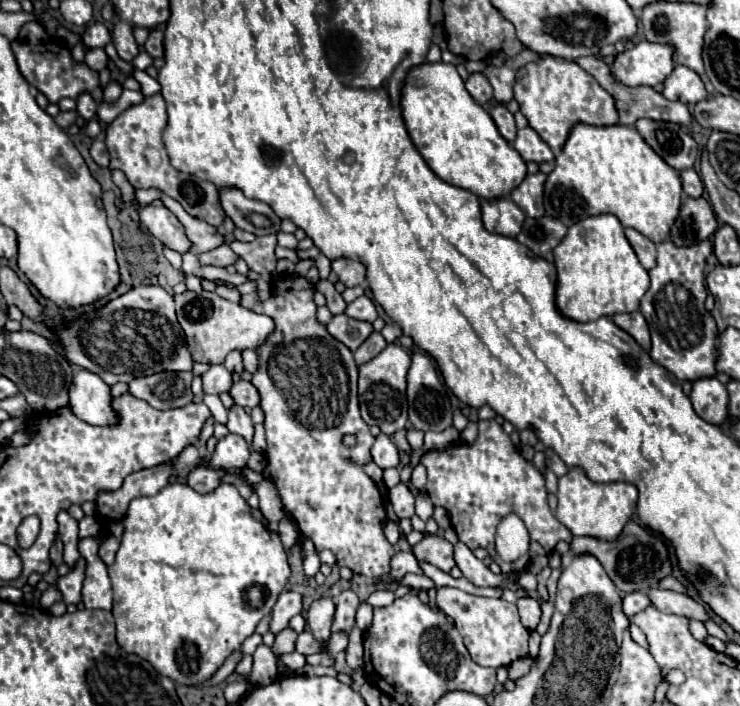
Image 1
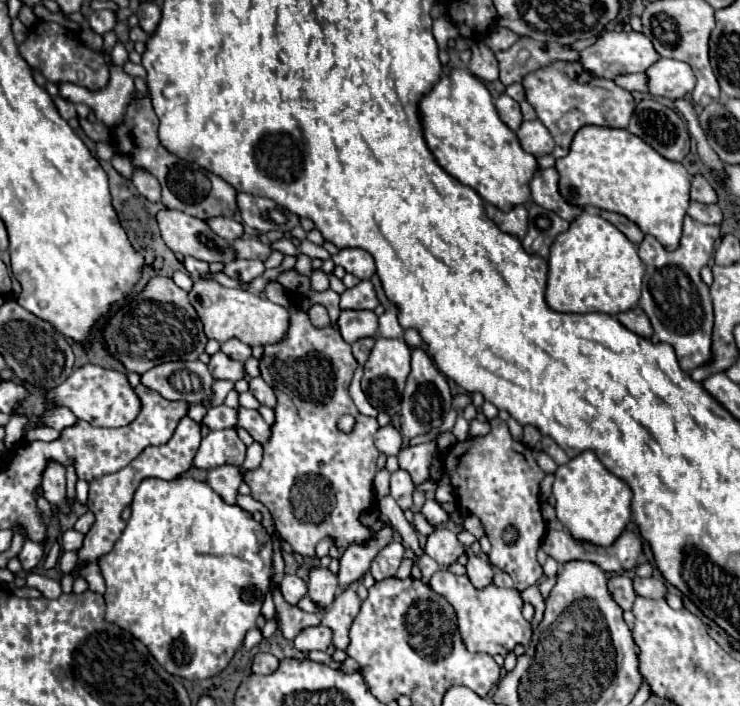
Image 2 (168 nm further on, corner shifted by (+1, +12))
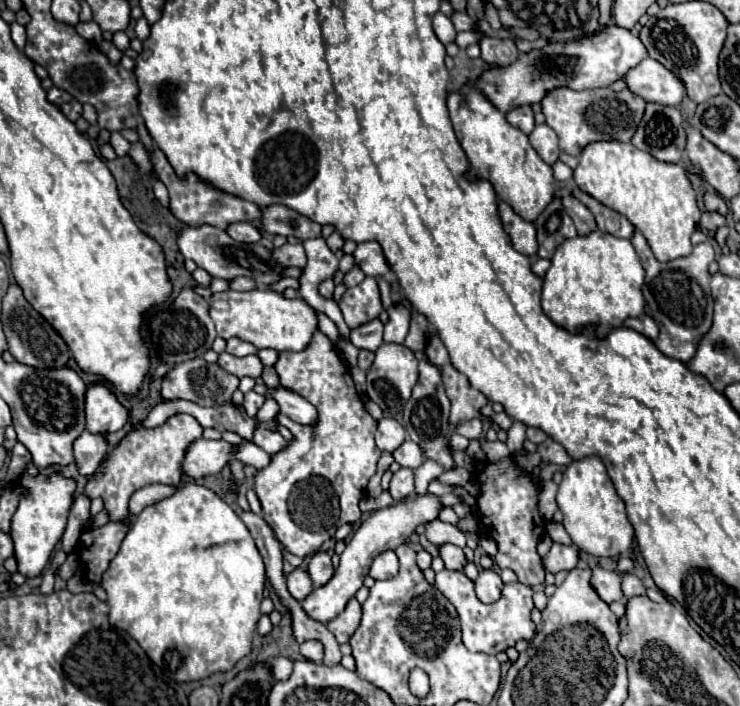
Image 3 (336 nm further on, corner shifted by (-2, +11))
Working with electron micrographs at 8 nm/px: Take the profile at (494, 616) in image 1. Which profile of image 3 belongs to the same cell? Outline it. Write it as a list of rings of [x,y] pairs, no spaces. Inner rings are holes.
[[[443,569],[435,577],[435,587],[455,605],[459,619],[461,619],[461,631],[463,631],[463,643],[469,651],[483,651],[489,655],[497,655],[499,651],[505,651],[507,647],[513,647],[519,639],[531,641],[535,635],[535,625],[531,621],[531,609],[533,609],[533,591],[527,585],[521,583],[507,583],[503,587],[501,599],[485,605],[477,599],[473,581],[465,577],[461,571],[449,571]]]

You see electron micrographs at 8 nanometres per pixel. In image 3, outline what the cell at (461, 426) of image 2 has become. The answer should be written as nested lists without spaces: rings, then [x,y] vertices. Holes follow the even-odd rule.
[[[453,433],[453,435],[449,437],[445,449],[447,449],[449,453],[453,453],[453,451],[465,451],[467,445],[469,445],[469,439],[467,439],[467,437],[463,437],[463,435],[459,435],[459,433]]]

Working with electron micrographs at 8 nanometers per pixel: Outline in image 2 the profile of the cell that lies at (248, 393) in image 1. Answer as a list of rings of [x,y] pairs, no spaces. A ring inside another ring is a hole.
[[[260,376],[250,380],[250,392],[258,398],[258,402],[262,402],[262,404],[266,404],[266,406],[270,406],[270,408],[276,406],[276,396],[274,396],[272,388],[270,388]]]

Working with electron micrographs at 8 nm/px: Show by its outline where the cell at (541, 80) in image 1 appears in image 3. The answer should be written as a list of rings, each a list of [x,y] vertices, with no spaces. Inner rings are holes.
[[[559,87],[549,91],[547,97],[541,101],[541,105],[547,125],[559,137],[559,149],[573,157],[579,157],[585,145],[593,141],[631,141],[645,113],[645,101],[639,95],[633,95],[629,89],[615,93],[609,87],[585,89],[585,91]]]

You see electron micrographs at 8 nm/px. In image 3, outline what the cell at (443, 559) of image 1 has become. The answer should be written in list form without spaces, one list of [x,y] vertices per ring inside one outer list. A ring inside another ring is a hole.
[[[449,543],[441,545],[441,559],[445,561],[445,569],[451,569],[451,571],[463,571],[463,567],[467,565],[463,549]]]

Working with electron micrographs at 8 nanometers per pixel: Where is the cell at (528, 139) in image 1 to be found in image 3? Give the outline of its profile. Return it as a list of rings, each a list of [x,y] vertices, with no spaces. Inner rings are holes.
[[[535,125],[533,133],[529,135],[529,143],[531,147],[541,155],[541,159],[549,165],[553,165],[557,159],[559,159],[559,139],[557,139],[557,133],[547,127],[547,125]]]

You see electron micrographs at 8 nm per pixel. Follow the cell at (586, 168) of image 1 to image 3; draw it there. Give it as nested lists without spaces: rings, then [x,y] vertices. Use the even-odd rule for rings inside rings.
[[[597,141],[581,151],[575,183],[581,191],[627,217],[645,235],[657,261],[671,261],[691,253],[691,233],[699,225],[701,211],[687,171],[681,165],[661,163],[633,143]]]

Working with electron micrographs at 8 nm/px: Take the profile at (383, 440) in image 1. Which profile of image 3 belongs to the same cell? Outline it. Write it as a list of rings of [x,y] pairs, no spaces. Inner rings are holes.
[[[381,419],[375,441],[381,451],[393,453],[405,441],[405,429],[395,419]]]

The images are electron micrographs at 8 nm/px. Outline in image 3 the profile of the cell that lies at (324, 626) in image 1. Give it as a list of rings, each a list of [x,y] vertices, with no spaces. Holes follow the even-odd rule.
[[[317,551],[317,553],[311,557],[311,561],[309,561],[309,565],[307,565],[307,571],[309,571],[315,587],[325,585],[325,583],[333,577],[331,557],[329,557],[325,551]]]

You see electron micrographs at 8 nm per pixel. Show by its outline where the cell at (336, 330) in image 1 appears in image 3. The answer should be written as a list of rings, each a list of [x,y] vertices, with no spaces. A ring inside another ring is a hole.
[[[373,319],[357,329],[351,331],[351,343],[357,349],[367,349],[367,351],[377,351],[379,345],[383,343],[383,323],[379,319]]]

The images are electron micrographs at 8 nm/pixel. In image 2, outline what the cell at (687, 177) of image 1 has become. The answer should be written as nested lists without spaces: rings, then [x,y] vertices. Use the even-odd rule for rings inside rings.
[[[694,174],[692,176],[692,190],[690,190],[690,198],[704,202],[704,204],[716,204],[716,192],[710,186],[710,182],[702,176],[702,174]]]

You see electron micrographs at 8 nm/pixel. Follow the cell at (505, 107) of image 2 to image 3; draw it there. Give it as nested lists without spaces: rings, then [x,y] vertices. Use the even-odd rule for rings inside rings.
[[[525,105],[525,107],[517,107],[517,109],[509,111],[509,113],[507,113],[507,121],[509,121],[511,125],[515,125],[517,129],[521,129],[525,135],[529,135],[529,133],[533,131],[533,127],[535,127],[533,111],[531,111],[529,105]]]

